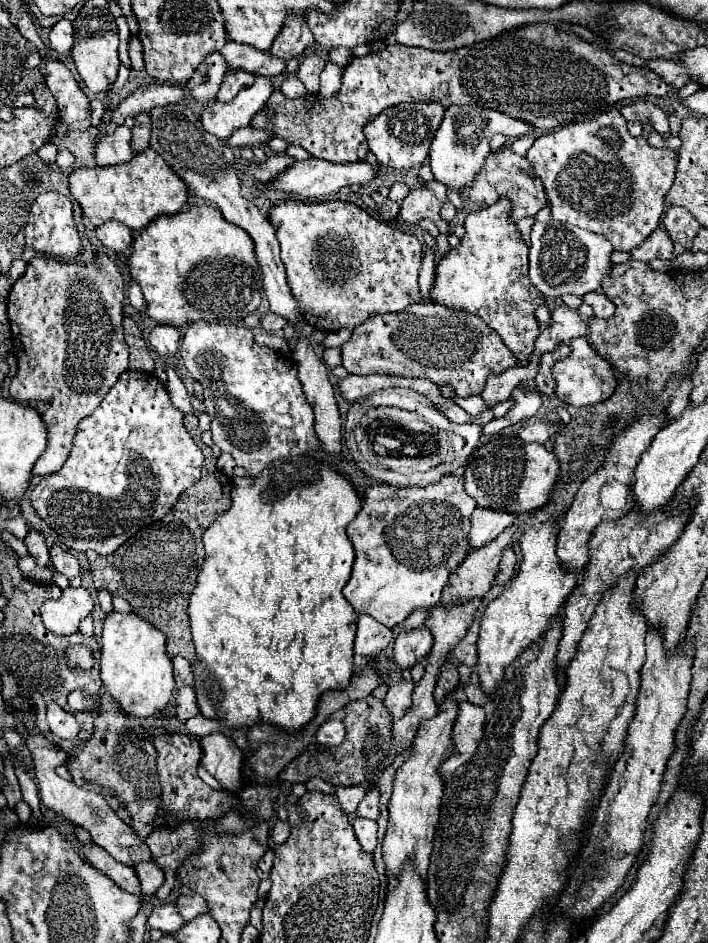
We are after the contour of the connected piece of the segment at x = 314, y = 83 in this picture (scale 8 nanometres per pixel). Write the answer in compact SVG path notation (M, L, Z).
M312 54L312 56L306 56L298 68L298 78L302 80L302 84L306 86L306 90L310 94L318 94L318 88L320 88L320 72L322 72L322 66L326 64L324 58L320 58L318 54Z

